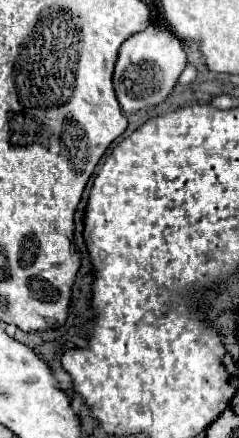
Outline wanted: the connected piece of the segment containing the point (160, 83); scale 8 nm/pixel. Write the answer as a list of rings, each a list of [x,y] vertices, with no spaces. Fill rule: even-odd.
[[[148,27],[128,37],[122,45],[114,69],[114,89],[122,105],[122,111],[138,111],[142,107],[162,103],[170,95],[184,67],[186,53],[182,49],[182,43],[174,33],[168,33],[168,29]]]

